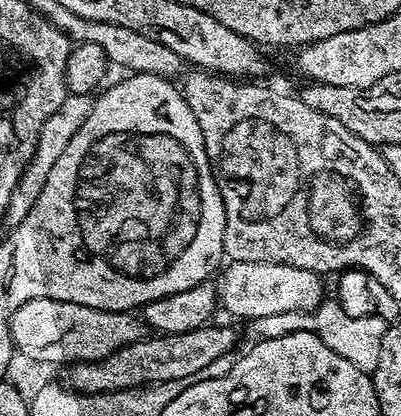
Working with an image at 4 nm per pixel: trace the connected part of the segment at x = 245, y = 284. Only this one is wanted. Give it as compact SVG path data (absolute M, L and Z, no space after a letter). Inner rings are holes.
M236 260L222 269L223 281L217 284L217 300L231 316L241 316L248 322L269 314L285 312L312 313L325 299L324 277L313 270L301 270L288 264L273 262L241 262ZM227 268L227 269L226 269ZM224 271L224 272L223 272Z

